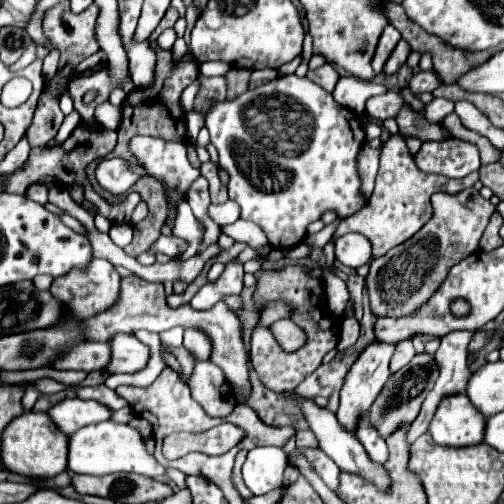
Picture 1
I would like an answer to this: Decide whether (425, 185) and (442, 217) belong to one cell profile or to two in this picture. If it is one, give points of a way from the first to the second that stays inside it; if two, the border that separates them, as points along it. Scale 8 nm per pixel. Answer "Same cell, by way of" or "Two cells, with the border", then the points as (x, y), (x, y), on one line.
Two cells, with the border (409, 239), (433, 217), (434, 208), (431, 202), (433, 194), (445, 191), (453, 195), (459, 194), (459, 192), (467, 188), (472, 188)

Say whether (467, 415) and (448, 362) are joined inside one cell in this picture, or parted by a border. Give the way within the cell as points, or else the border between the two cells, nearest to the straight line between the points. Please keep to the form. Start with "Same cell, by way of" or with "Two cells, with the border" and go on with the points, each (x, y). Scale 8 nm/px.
Two cells, with the border (428, 431), (439, 404), (445, 398), (457, 394), (466, 394)

